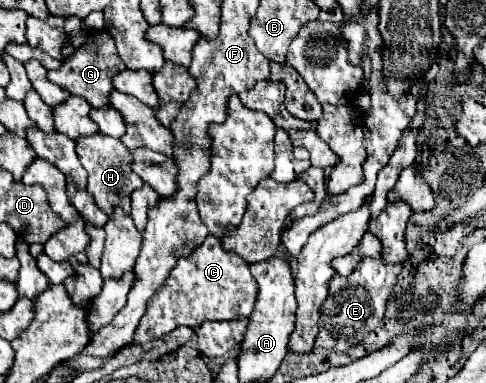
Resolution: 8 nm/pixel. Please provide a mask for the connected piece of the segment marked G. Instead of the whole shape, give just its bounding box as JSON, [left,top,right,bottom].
[47,29,125,109]

